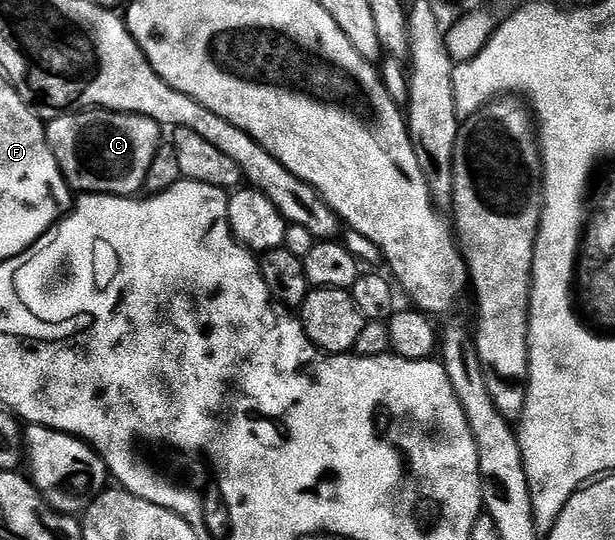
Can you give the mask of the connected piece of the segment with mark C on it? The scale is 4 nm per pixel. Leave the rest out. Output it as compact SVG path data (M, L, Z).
M92 109L62 115L46 124L53 157L72 192L135 197L143 191L145 173L161 142L161 124L144 115Z

